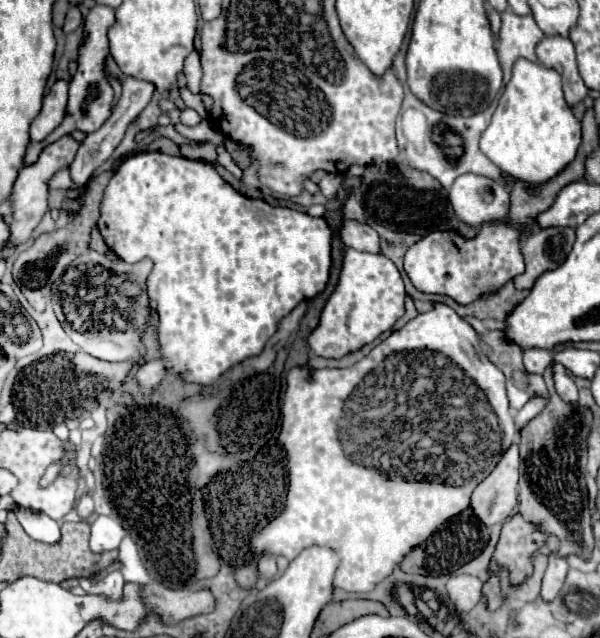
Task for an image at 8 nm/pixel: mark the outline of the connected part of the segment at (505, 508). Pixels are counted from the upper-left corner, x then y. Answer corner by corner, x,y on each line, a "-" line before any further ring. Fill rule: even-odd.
512,443
494,471
474,489
472,509
484,525
496,525
504,521
518,505
518,469
518,443

